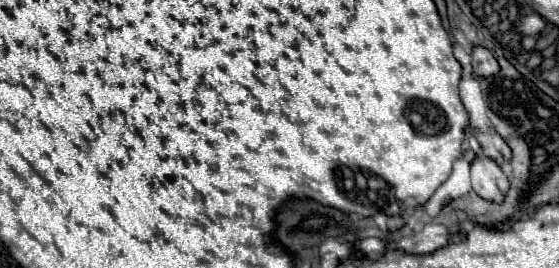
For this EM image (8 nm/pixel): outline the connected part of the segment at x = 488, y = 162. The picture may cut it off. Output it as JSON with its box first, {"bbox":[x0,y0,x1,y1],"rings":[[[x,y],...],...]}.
{"bbox":[471,155,509,203],"rings":[[[479,155],[471,161],[471,181],[477,195],[495,203],[503,201],[505,191],[509,189],[507,175],[499,167],[499,163],[485,155]]]}

